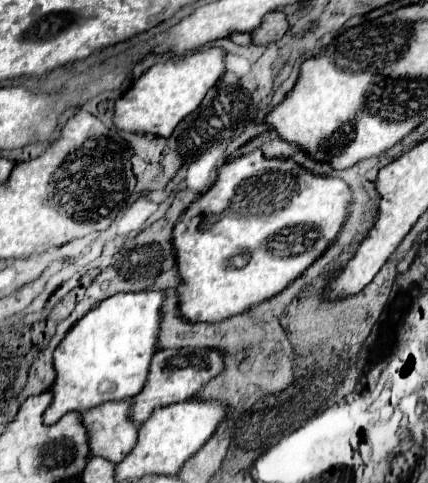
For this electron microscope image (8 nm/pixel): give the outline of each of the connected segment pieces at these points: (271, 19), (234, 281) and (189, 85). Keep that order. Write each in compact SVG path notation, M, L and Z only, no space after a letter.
M271 12L271 16L267 16L267 20L263 20L263 24L255 32L251 32L253 44L269 44L273 40L281 40L287 30L287 16L283 12Z
M261 148L225 162L217 182L187 208L173 232L183 276L183 316L219 324L283 292L335 242L349 218L351 198L353 192L341 178L313 174L293 158L267 158Z
M203 48L183 58L169 58L153 64L133 86L115 102L115 124L125 132L141 132L155 136L171 136L175 126L191 112L195 112L205 98L207 90L213 88L223 76L223 48Z

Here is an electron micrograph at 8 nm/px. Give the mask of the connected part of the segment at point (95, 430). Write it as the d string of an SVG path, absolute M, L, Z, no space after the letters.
M131 400L105 402L83 412L83 422L91 440L91 456L121 462L137 444L139 426L131 418Z

